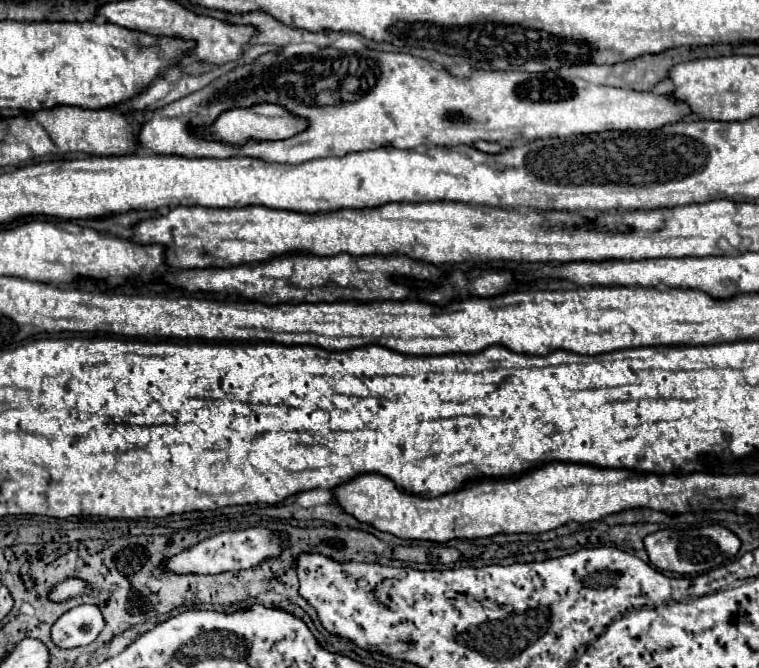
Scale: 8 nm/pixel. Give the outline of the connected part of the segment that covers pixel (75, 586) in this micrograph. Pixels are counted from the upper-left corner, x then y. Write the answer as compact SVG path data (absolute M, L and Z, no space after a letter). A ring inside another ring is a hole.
M71 578L71 580L59 582L59 584L53 588L51 600L63 602L63 600L67 600L67 598L71 598L71 596L81 596L81 594L85 594L85 592L89 592L89 586L87 586L83 580Z

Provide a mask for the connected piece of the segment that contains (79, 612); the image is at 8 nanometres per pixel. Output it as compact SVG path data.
M79 604L65 612L51 628L53 642L61 648L75 648L95 642L103 630L103 614L95 604Z

